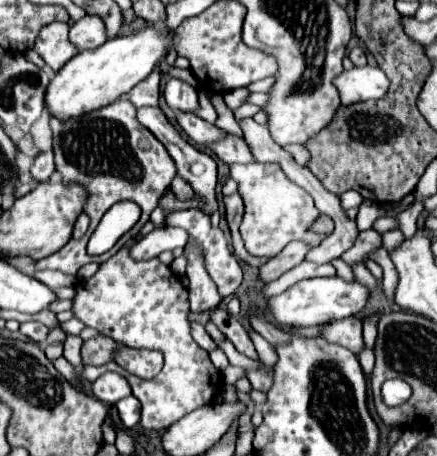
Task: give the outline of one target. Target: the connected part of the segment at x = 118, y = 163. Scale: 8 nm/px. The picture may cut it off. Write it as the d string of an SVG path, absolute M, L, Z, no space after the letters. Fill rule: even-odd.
M117 100L97 112L89 112L79 120L61 122L51 118L53 128L53 150L55 150L55 164L57 172L61 174L63 184L79 184L87 190L87 200L83 204L83 212L91 218L91 226L81 240L71 238L59 252L35 262L37 270L59 270L65 274L77 274L81 266L89 262L105 262L109 260L129 238L133 238L141 226L149 220L149 214L157 208L165 188L175 178L173 158L169 156L167 148L145 128L137 122L137 108L129 100ZM117 202L135 202L141 208L139 222L119 238L119 242L101 256L87 254L87 240L97 228L103 214Z

